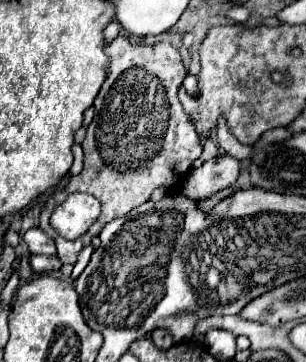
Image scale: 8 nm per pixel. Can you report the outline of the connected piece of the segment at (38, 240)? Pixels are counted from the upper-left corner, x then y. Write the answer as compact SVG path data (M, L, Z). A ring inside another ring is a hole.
M38 227L30 229L24 233L24 241L28 243L28 249L32 255L56 255L56 245L54 241Z

